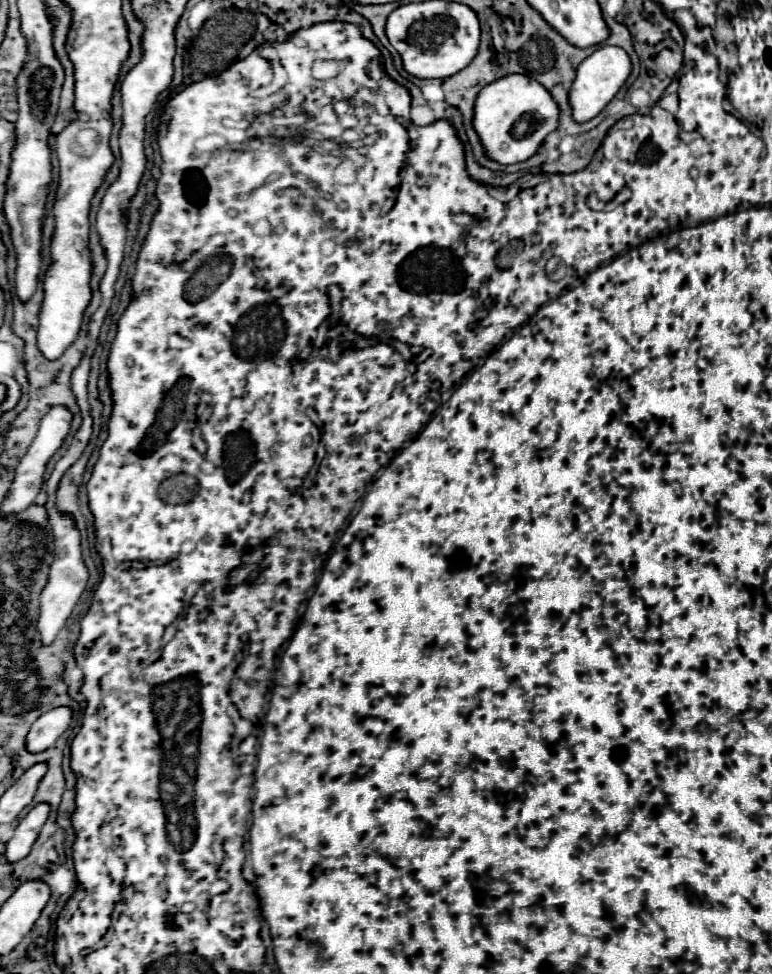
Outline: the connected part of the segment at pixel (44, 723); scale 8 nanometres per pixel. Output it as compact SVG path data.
M57 707L53 711L47 711L41 715L27 733L25 749L29 753L43 753L45 749L53 747L59 735L69 727L71 723L71 709L69 707Z

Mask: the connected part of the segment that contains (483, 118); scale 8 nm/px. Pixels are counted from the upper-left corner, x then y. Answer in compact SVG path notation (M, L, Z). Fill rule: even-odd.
M507 75L489 83L477 95L473 109L473 129L485 149L485 155L501 165L513 165L527 161L537 153L543 139L557 129L559 111L557 103L545 87L525 75Z

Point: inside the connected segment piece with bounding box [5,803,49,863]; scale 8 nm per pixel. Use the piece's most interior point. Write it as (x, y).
(19, 845)

